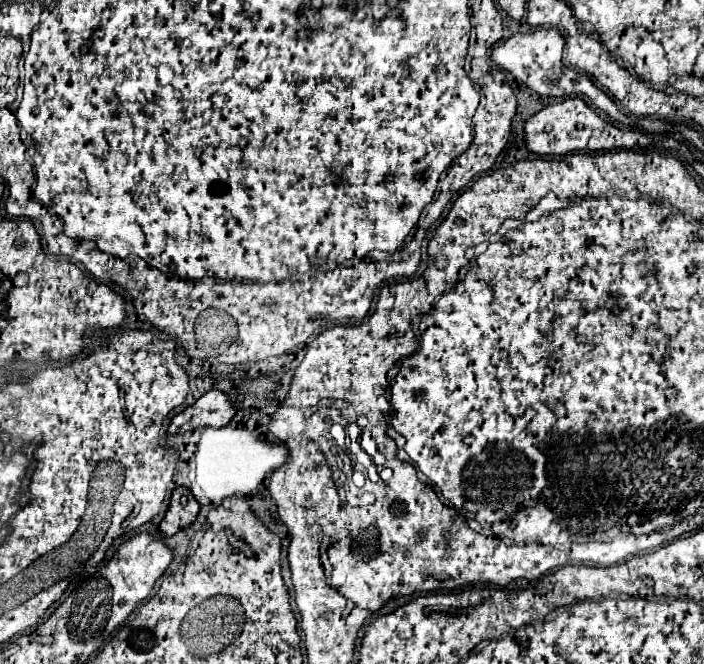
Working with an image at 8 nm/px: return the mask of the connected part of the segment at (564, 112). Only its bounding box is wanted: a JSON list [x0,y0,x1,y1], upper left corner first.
[525,98,651,156]

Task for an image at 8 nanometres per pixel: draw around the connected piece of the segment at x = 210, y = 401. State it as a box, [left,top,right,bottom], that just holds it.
[167,390,235,434]

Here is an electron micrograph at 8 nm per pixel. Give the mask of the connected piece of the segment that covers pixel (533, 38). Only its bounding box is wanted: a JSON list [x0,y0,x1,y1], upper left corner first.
[493,30,575,98]

